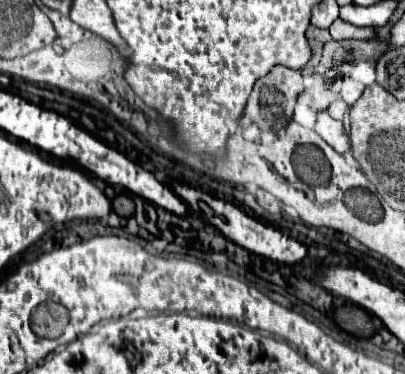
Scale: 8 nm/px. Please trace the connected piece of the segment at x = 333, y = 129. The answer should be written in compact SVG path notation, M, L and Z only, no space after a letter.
M326 111L316 115L316 127L314 131L328 143L332 145L338 153L346 153L350 149L348 137L344 135L344 127L342 121L334 121Z

